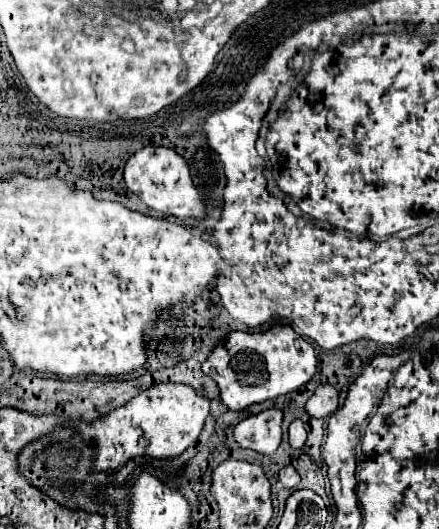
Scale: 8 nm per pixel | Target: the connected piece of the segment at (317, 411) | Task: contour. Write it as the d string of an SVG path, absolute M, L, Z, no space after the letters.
M318 386L306 402L306 412L312 418L328 418L338 410L338 392L332 386Z

